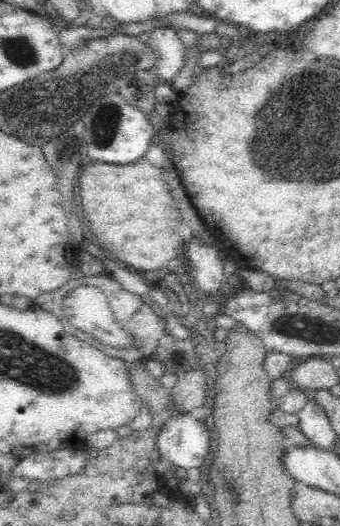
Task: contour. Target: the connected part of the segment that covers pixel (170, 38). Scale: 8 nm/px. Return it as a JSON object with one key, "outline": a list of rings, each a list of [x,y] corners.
{"outline":[[[171,27],[151,31],[149,45],[155,52],[155,75],[161,82],[171,85],[185,65],[186,47]]]}

